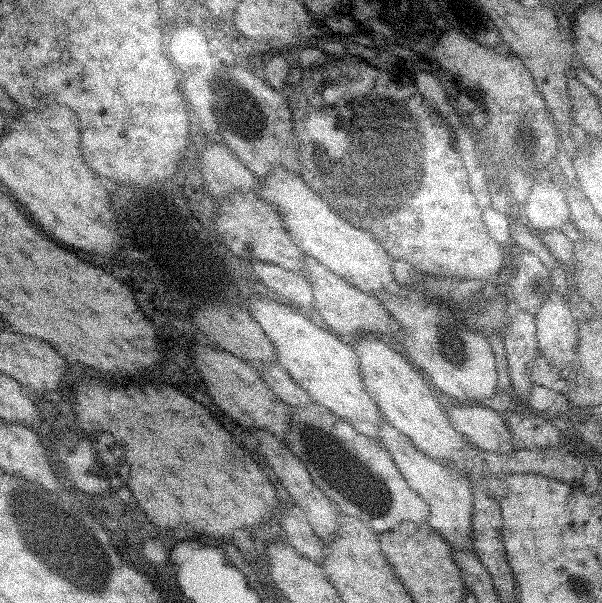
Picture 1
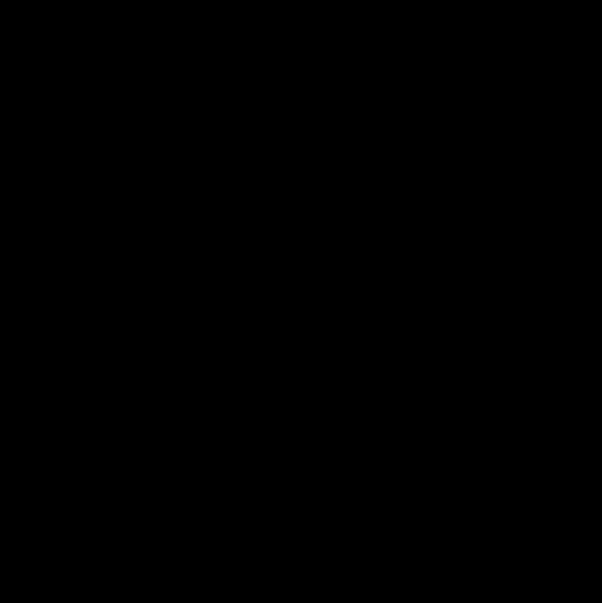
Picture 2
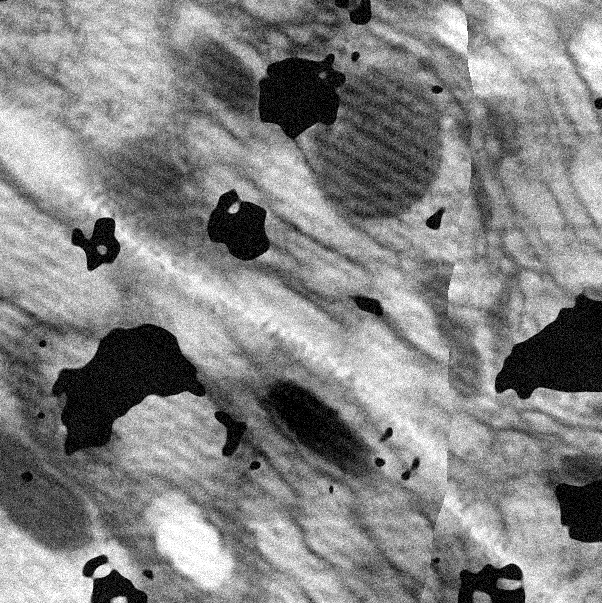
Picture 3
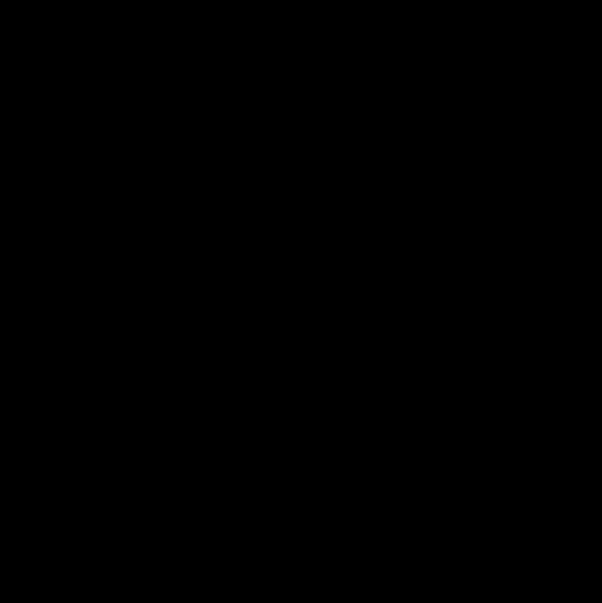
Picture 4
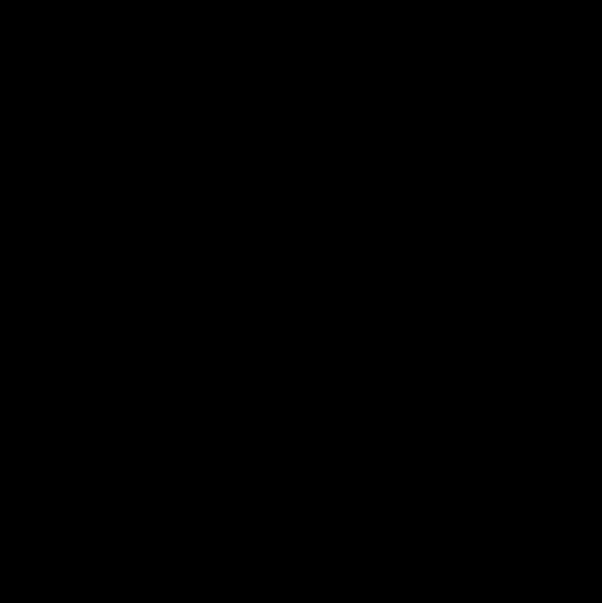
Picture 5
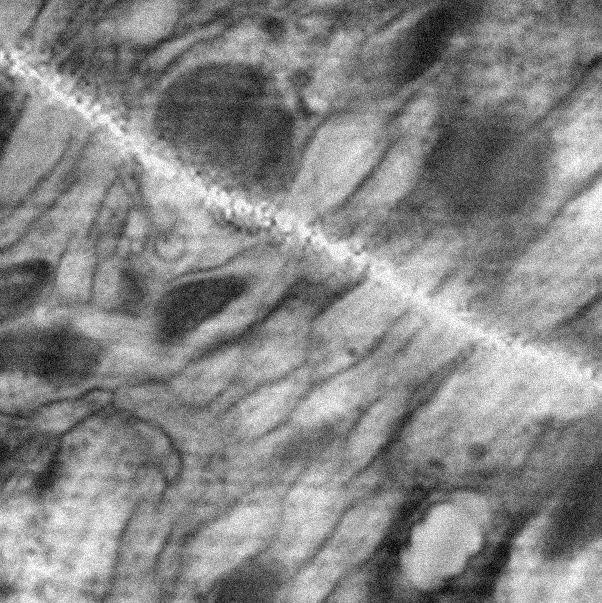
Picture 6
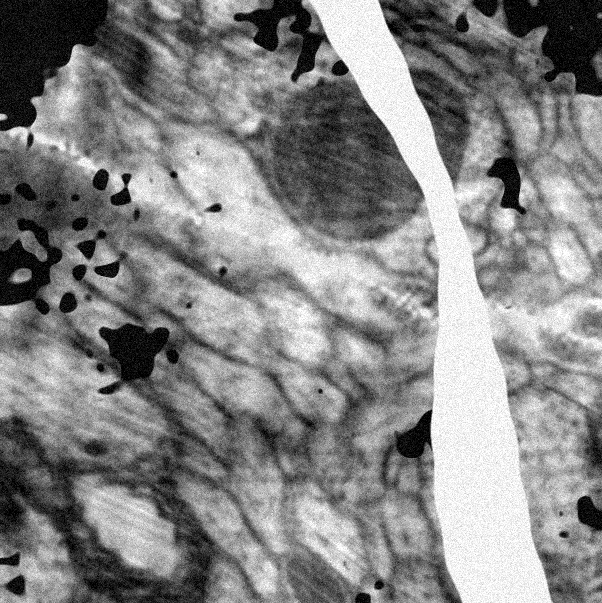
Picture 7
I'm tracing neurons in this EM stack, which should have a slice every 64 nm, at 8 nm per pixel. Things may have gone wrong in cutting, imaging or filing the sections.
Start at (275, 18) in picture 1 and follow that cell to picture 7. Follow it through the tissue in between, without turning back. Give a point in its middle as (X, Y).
(231, 0)

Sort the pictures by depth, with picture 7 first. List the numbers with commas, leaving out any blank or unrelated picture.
7, 6, 3, 1

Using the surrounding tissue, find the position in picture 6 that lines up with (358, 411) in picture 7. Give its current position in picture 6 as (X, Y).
(220, 416)

